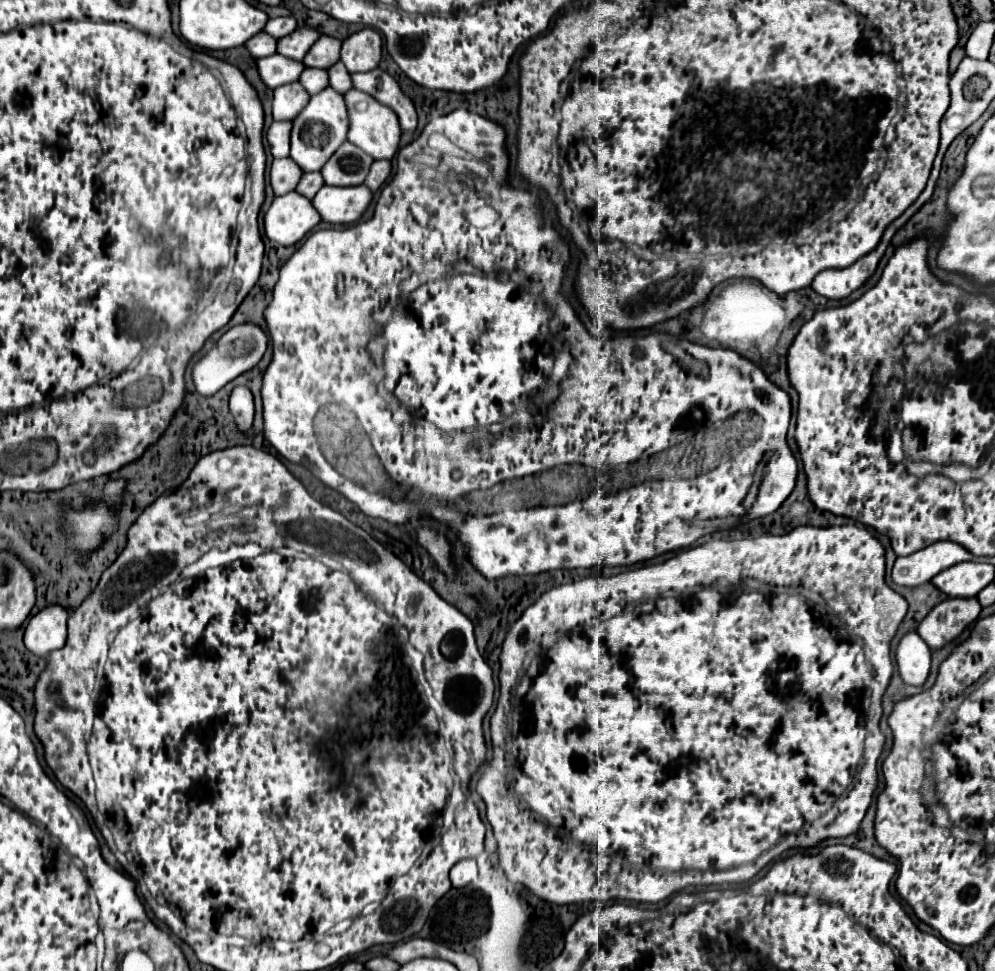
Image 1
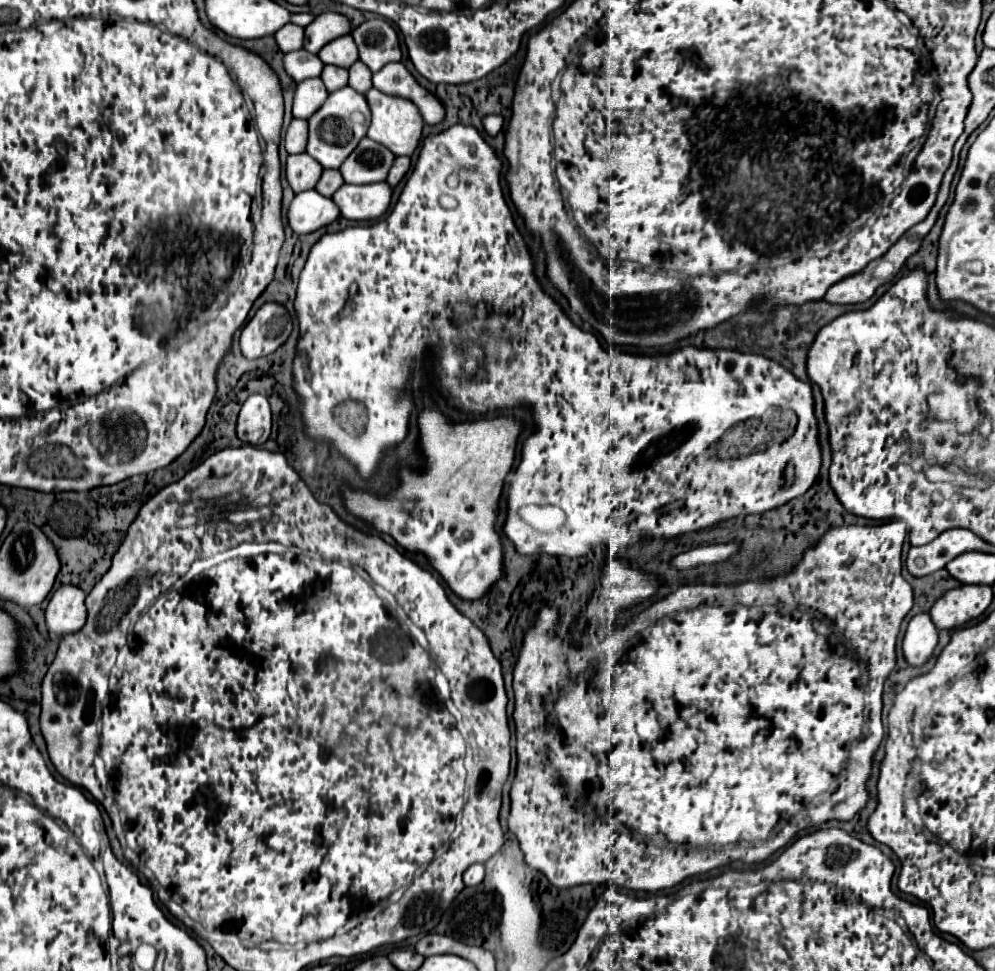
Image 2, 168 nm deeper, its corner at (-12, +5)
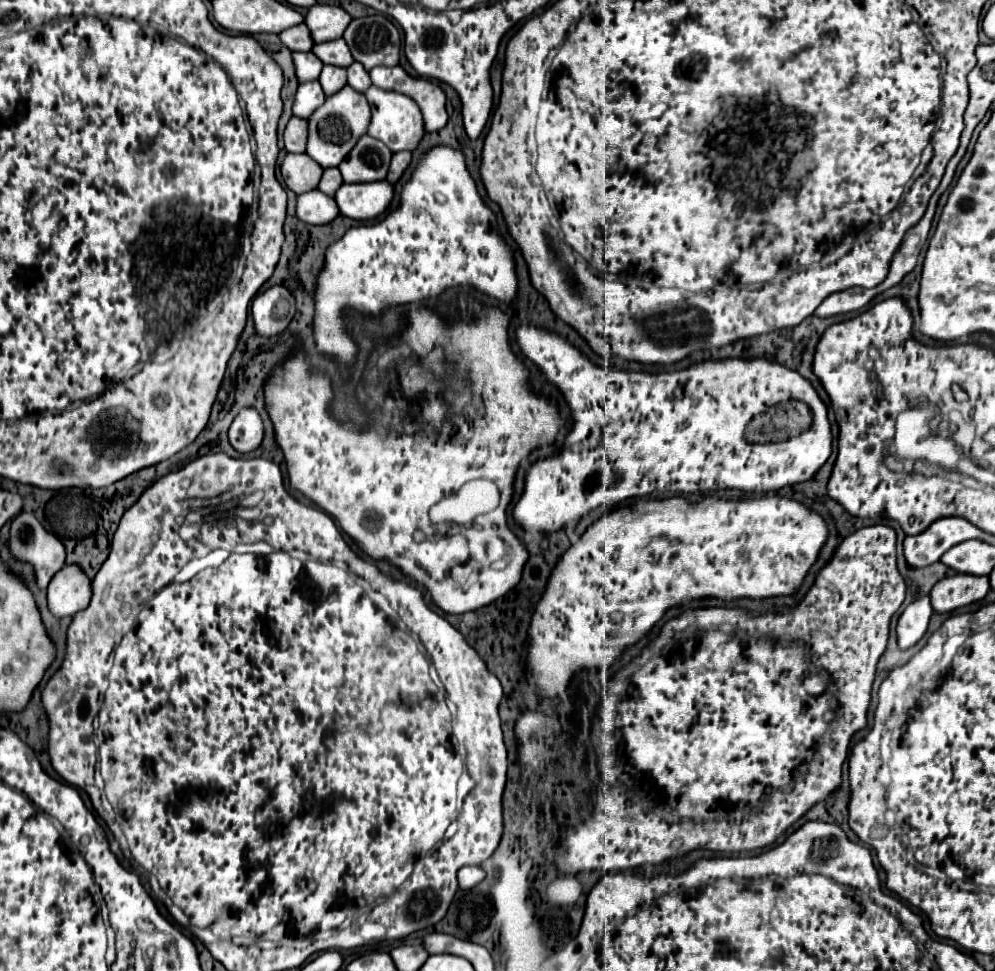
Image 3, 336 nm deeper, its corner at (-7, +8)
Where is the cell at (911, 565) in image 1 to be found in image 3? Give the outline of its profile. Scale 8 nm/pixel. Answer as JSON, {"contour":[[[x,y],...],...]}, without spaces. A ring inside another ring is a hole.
{"contour":[[[961,516],[939,518],[925,532],[905,538],[905,558],[915,568],[929,566],[955,544],[971,540],[971,528],[977,526]]]}

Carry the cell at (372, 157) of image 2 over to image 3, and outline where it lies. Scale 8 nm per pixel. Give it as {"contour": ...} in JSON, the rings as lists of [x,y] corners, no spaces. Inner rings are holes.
{"contour":[[[361,136],[355,148],[339,164],[345,182],[377,182],[385,180],[393,152],[371,136]]]}

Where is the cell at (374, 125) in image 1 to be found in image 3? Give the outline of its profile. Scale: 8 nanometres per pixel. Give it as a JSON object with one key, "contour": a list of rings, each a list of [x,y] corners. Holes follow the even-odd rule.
{"contour":[[[371,86],[365,92],[371,108],[373,108],[373,120],[369,124],[369,134],[373,138],[379,138],[391,152],[399,152],[399,150],[415,150],[425,134],[423,128],[423,118],[421,118],[421,110],[419,106],[407,98],[405,94],[399,92],[389,92],[389,90],[381,90],[377,86]]]}

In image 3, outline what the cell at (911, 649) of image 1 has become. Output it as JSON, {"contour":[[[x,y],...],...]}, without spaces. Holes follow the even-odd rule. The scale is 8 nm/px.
{"contour":[[[921,596],[919,600],[913,600],[903,610],[897,622],[897,640],[899,640],[901,650],[915,646],[923,638],[923,634],[927,632],[931,614],[933,614],[933,608],[929,602],[929,596]]]}

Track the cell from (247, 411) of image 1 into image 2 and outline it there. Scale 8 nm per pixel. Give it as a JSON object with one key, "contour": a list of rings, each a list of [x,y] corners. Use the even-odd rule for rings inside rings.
{"contour":[[[250,395],[238,415],[238,437],[250,445],[262,445],[270,437],[270,403],[264,395]]]}

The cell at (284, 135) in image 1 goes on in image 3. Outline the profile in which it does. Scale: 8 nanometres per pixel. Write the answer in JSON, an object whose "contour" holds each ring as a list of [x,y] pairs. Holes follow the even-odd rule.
{"contour":[[[293,116],[285,128],[285,150],[305,152],[305,144],[307,144],[307,120]]]}

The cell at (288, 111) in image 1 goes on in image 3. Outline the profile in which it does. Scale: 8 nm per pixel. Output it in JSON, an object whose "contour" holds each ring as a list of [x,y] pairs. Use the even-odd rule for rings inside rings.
{"contour":[[[317,80],[299,84],[295,94],[295,104],[293,104],[293,116],[309,118],[323,102],[325,102],[325,94]]]}

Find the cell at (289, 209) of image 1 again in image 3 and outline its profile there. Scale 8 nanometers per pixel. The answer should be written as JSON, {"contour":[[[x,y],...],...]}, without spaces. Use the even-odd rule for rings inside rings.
{"contour":[[[311,190],[297,196],[297,218],[307,224],[329,224],[339,216],[339,208],[335,198]]]}

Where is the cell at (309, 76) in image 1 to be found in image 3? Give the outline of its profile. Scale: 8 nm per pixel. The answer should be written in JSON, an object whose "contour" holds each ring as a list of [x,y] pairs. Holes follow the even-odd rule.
{"contour":[[[325,66],[321,76],[319,76],[319,82],[325,90],[327,96],[339,92],[345,84],[347,84],[347,72],[343,68],[335,68],[335,66]]]}

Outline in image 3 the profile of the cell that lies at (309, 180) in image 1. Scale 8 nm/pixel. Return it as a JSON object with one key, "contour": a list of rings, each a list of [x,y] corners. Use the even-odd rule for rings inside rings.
{"contour":[[[327,168],[327,170],[323,172],[321,182],[319,182],[319,190],[325,192],[325,194],[329,194],[329,196],[333,196],[333,194],[339,190],[341,184],[343,184],[341,172],[339,172],[337,168]]]}

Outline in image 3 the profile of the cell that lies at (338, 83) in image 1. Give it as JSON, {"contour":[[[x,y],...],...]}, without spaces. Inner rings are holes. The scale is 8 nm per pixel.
{"contour":[[[353,62],[351,68],[347,68],[347,74],[349,74],[349,86],[355,88],[357,92],[365,92],[369,86],[371,86],[371,78],[369,78],[369,72],[363,68],[363,64],[359,62]]]}

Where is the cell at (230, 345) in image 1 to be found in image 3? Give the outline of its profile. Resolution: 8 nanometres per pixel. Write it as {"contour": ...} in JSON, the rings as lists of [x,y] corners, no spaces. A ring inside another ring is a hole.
{"contour":[[[271,286],[253,300],[253,322],[257,334],[281,334],[295,316],[295,298],[285,286]]]}

